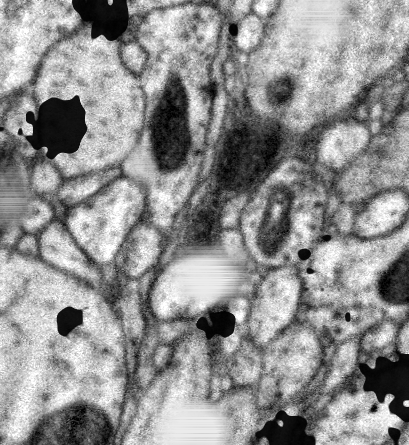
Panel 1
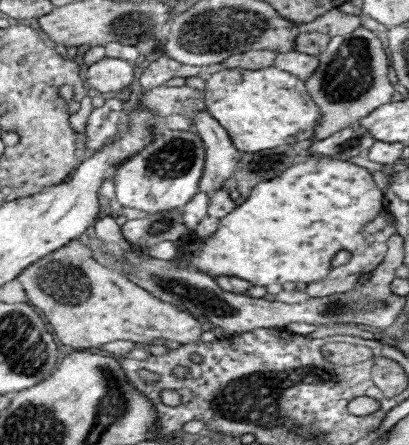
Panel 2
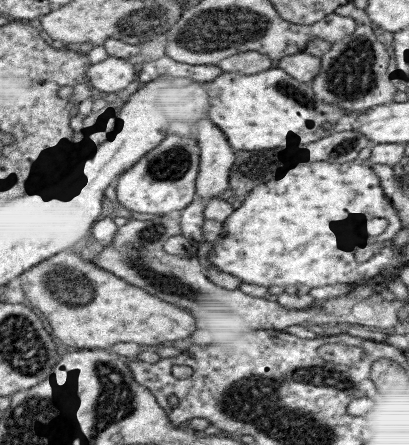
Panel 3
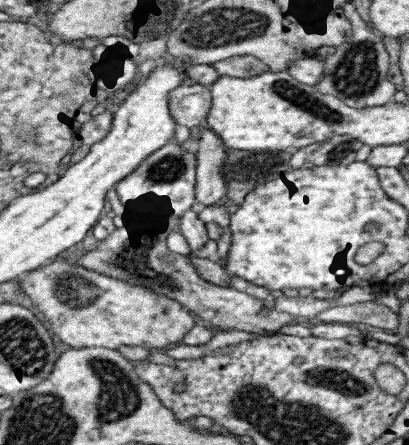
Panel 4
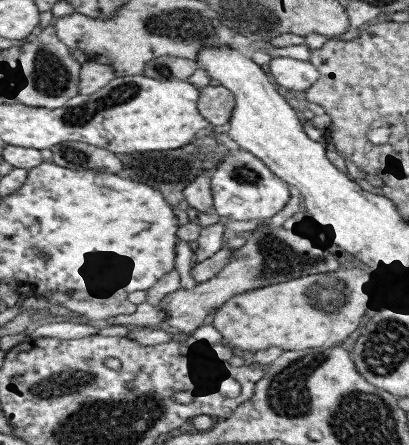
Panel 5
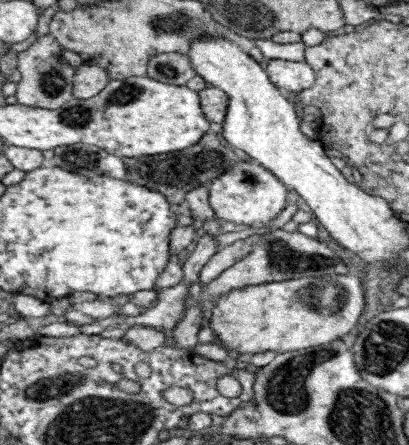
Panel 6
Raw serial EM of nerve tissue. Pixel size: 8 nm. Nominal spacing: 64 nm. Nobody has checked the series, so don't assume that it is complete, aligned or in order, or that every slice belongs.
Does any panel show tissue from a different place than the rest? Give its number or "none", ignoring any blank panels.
1

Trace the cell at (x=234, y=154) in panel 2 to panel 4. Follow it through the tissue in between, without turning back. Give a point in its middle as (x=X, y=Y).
(x=209, y=186)

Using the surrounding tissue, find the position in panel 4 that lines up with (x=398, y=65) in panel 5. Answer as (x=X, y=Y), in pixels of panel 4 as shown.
(x=10, y=65)

